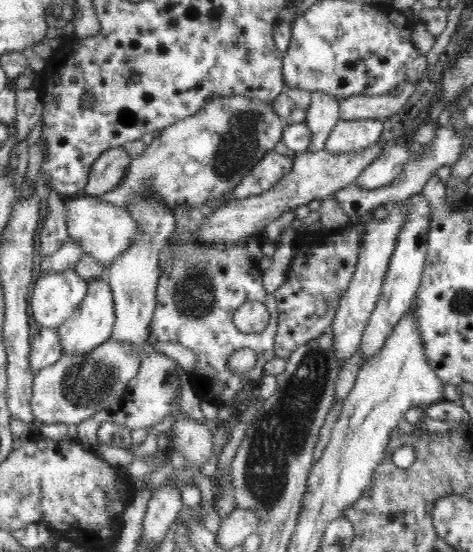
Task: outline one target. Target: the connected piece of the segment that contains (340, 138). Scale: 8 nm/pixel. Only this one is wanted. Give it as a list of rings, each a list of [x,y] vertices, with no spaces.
[[[340,120],[328,135],[324,148],[332,153],[355,152],[375,144],[384,131],[383,120]]]

